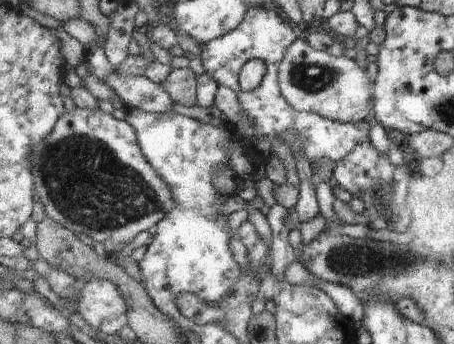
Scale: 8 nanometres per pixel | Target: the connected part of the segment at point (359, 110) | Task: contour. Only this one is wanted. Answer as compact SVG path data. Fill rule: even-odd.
M302 35L288 49L280 67L280 91L298 112L316 113L345 124L358 124L368 120L374 113L375 83L370 79L368 71L362 69L355 59L335 57L330 53L316 50Z

